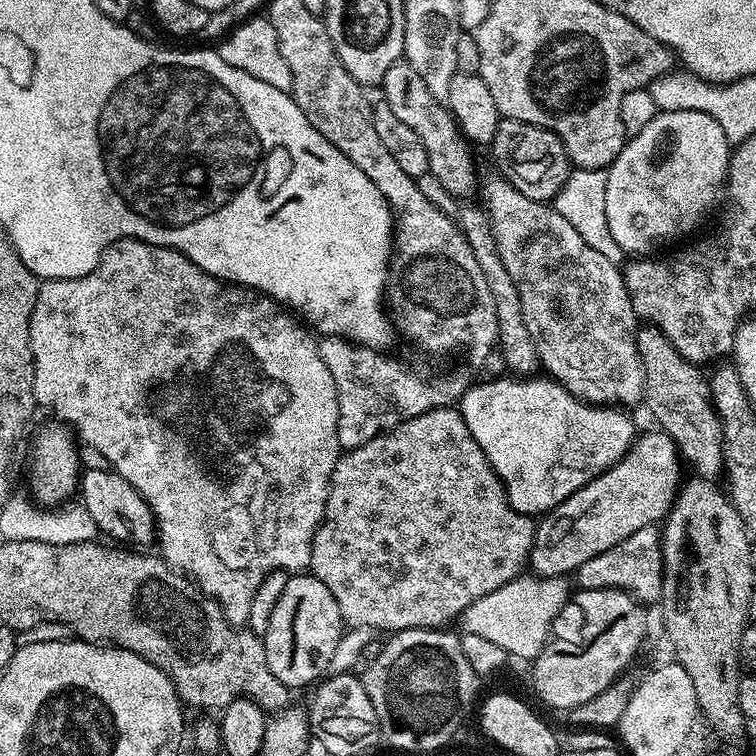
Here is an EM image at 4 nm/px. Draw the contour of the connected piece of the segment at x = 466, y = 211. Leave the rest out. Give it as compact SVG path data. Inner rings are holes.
M472 202L461 203L458 223L460 229L464 231L466 242L470 242L470 250L474 250L474 258L478 258L478 266L482 266L482 274L485 275L486 282L490 282L490 290L494 294L494 304L498 310L498 332L500 334L498 356L500 352L505 366L512 371L509 373L520 378L531 377L537 371L538 357L534 342L530 338L530 330L526 330L518 286L514 286L514 278L510 278L506 265L502 262L502 254L498 254L498 242L494 238L494 230L488 220L487 211L479 203L477 203L478 205L468 203Z

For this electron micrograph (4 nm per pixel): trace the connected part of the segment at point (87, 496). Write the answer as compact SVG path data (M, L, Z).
M87 470L81 475L78 485L78 496L85 508L90 510L91 517L97 523L99 531L112 542L129 540L129 545L148 544L157 539L156 519L150 506L141 498L140 492L126 482L113 470Z

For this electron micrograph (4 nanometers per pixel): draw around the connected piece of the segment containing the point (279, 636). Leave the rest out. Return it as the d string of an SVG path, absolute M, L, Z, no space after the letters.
M289 575L286 582L286 590L282 590L282 598L278 598L278 606L274 614L270 614L270 626L262 633L264 649L266 650L266 662L270 666L270 674L278 678L290 690L315 685L327 673L330 666L330 658L338 645L338 640L346 629L344 619L340 613L338 602L334 602L334 594L326 590L326 586L316 576Z

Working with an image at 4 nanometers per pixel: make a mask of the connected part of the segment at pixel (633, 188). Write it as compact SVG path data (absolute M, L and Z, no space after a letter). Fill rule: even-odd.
M690 112L687 114L680 114L675 117L676 120L669 126L668 132L664 132L656 140L655 123L648 124L641 133L631 137L625 143L624 147L620 149L618 158L613 164L608 165L606 171L608 174L608 182L606 184L606 219L607 225L610 228L610 234L613 235L614 242L620 247L621 253L631 254L636 258L644 258L649 254L656 254L659 248L664 248L667 244L672 244L675 240L680 240L683 236L688 236L704 219L708 216L708 211L715 206L716 203L721 203L722 189L725 187L728 179L728 162L730 159L730 145L726 134L722 130L722 126L718 126L718 122L714 122L714 118L710 118L701 112Z

